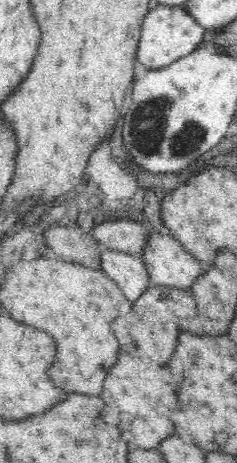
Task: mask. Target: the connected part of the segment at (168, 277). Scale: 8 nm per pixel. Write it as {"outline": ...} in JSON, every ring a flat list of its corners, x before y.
{"outline":[[157,232,150,234,151,238,146,242,142,254,150,282,192,291,197,278,205,274,204,265,171,235,166,236]]}

